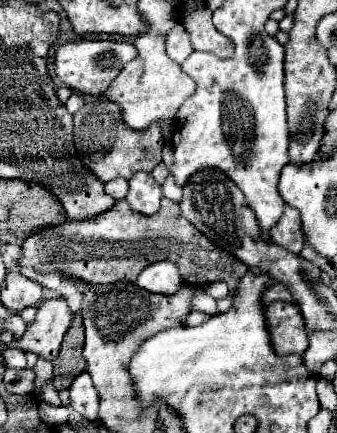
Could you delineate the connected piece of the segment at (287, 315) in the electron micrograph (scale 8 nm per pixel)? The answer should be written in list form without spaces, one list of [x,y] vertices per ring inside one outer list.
[[[271,303],[265,307],[267,329],[273,351],[279,357],[303,355],[307,349],[307,329],[295,303]]]

